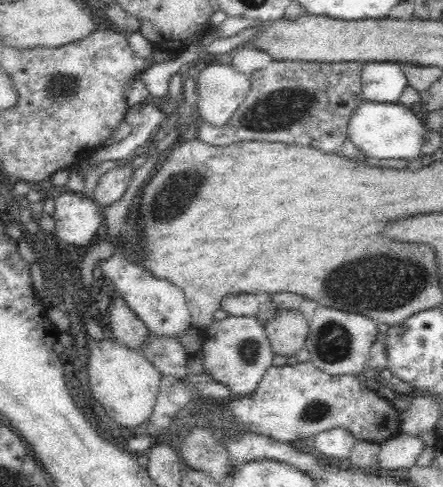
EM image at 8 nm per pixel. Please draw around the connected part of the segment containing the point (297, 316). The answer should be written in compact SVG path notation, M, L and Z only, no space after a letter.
M279 309L274 317L263 323L272 352L291 358L294 358L300 349L305 349L308 325L309 321L300 310L285 309Z

